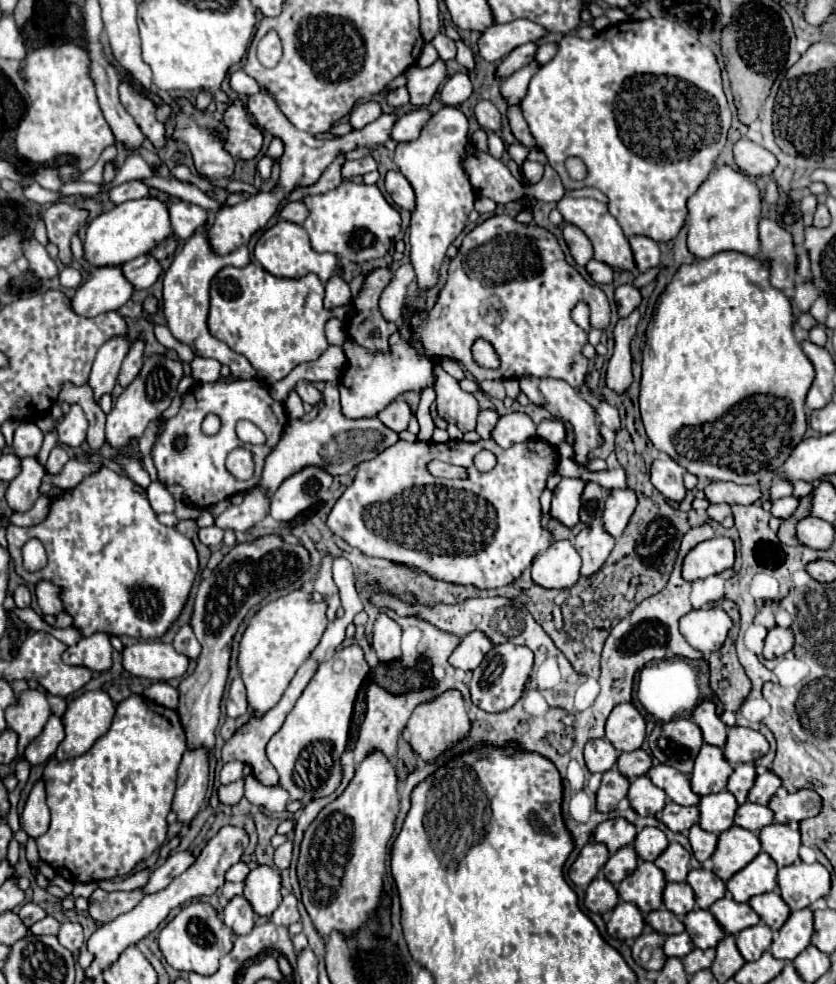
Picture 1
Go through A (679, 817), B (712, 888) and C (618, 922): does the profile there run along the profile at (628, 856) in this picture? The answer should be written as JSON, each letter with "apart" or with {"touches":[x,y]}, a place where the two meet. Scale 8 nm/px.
{"A":"apart","B":"apart","C":"apart"}

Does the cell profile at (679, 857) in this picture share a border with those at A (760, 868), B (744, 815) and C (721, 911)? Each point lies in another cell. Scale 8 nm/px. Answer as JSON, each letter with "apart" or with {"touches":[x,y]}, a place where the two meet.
{"A":"apart","B":"apart","C":"apart"}

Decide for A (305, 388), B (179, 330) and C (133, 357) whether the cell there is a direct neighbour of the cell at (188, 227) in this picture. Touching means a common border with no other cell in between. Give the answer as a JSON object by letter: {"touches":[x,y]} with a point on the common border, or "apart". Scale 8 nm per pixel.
{"A":"apart","B":{"touches":[195,231]},"C":"apart"}

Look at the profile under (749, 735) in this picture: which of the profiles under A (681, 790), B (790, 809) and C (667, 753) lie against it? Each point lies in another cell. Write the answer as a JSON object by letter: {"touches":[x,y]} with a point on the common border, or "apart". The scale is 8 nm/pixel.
{"A":"apart","B":"apart","C":"apart"}

